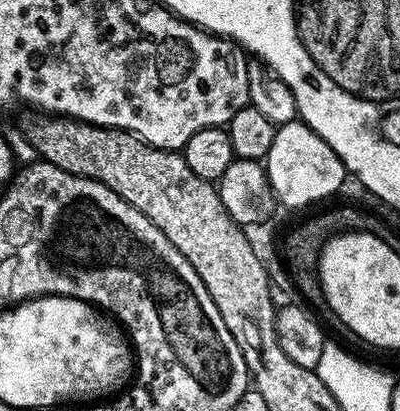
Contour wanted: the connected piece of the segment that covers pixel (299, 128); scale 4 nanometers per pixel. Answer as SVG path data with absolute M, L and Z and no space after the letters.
M302 121L284 123L276 130L265 160L276 200L287 207L307 207L335 195L349 179L349 172L333 149Z

